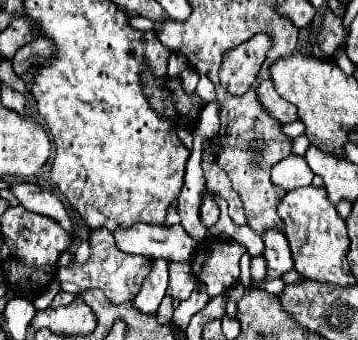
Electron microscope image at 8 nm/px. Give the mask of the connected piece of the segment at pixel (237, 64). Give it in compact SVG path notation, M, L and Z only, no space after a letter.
M260 32L254 34L248 42L226 52L220 66L220 84L232 94L244 94L254 84L270 46L270 36Z

